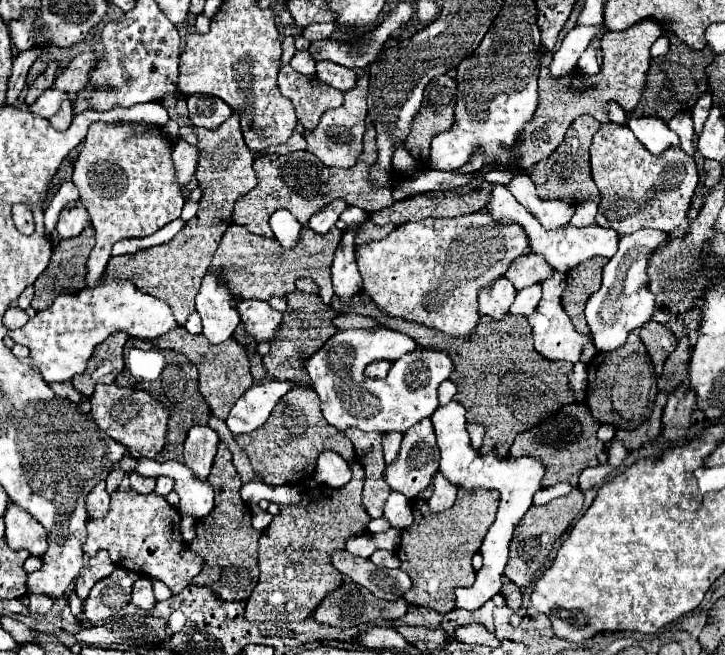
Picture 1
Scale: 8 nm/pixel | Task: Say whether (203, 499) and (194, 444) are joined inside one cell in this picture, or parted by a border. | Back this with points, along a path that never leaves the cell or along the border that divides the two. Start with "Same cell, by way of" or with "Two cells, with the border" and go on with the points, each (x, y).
Two cells, with the border (184, 462), (185, 465), (189, 467), (189, 469), (199, 479), (207, 480)

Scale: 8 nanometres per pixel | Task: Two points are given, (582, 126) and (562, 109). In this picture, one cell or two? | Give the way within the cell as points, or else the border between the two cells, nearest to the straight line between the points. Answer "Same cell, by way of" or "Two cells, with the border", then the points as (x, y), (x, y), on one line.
Two cells, with the border (553, 153), (565, 140), (566, 132), (577, 117), (589, 114), (602, 124)

